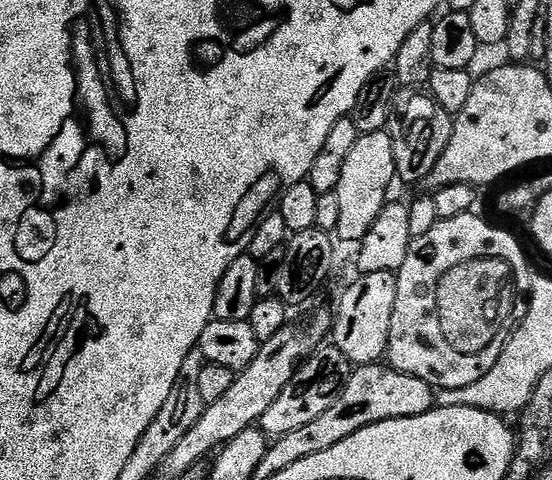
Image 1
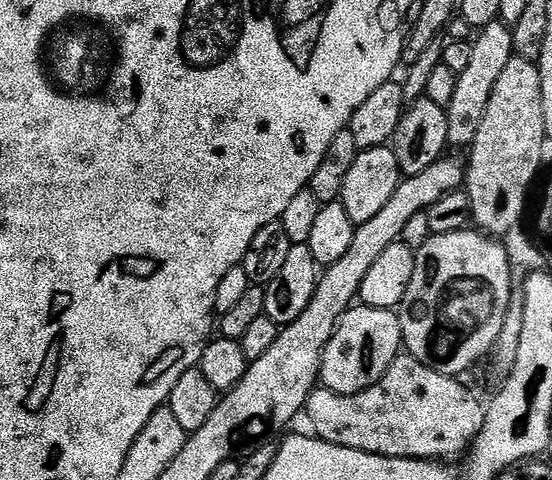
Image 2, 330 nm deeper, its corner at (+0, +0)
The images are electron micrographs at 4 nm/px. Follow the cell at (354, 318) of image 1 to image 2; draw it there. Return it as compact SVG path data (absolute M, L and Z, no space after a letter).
M365 304L353 306L344 313L326 346L319 383L338 394L358 394L374 386L390 370L390 362L401 355L403 342L400 318L395 311L378 310Z

